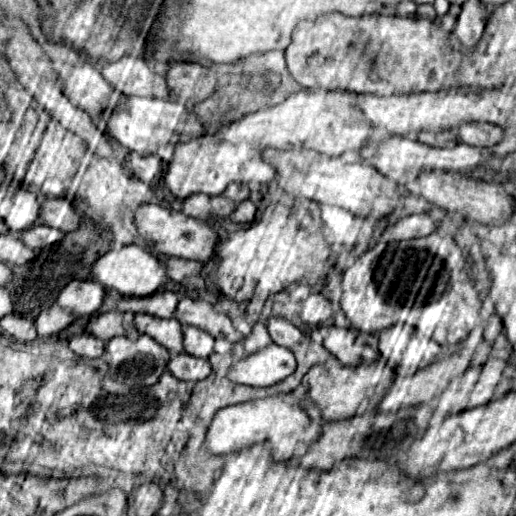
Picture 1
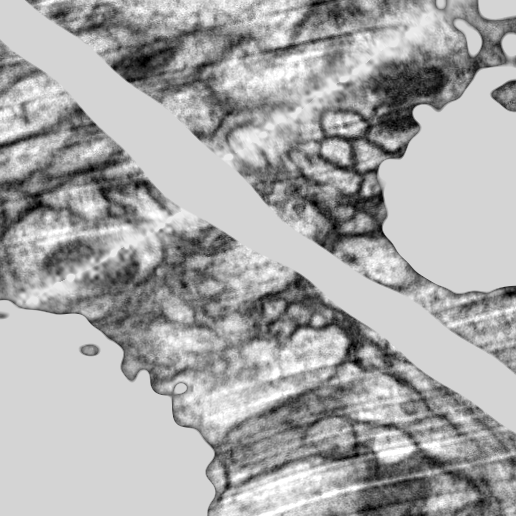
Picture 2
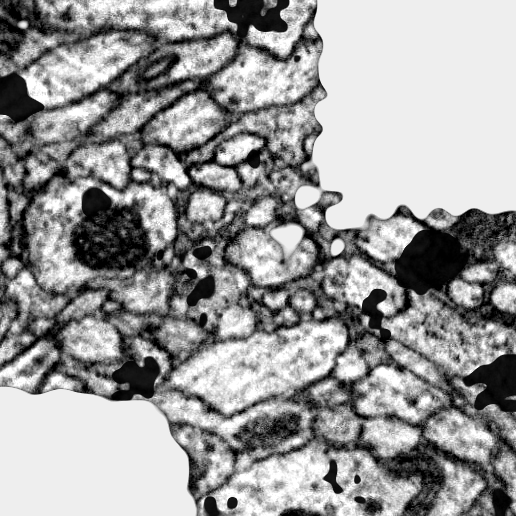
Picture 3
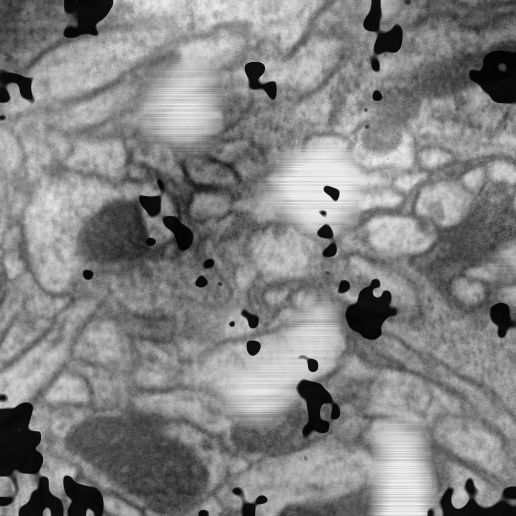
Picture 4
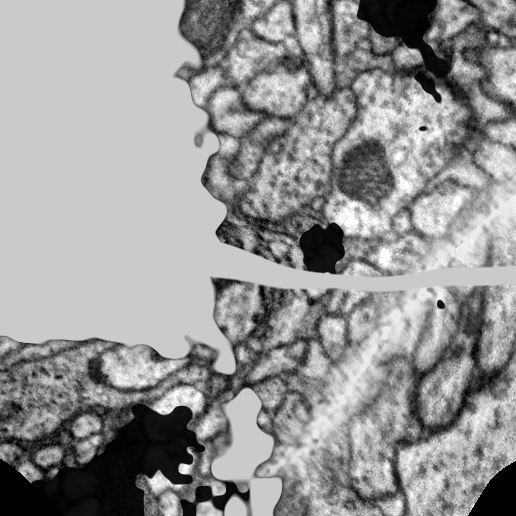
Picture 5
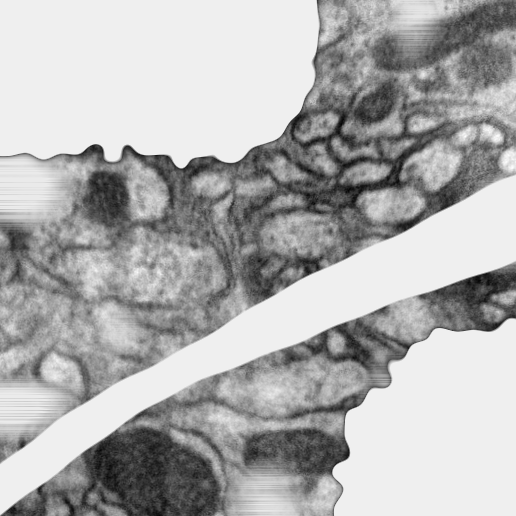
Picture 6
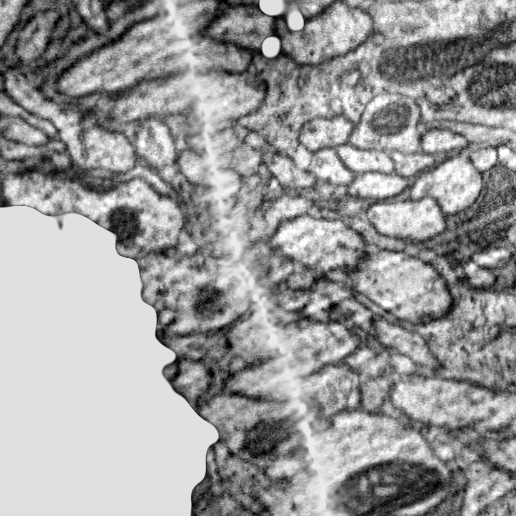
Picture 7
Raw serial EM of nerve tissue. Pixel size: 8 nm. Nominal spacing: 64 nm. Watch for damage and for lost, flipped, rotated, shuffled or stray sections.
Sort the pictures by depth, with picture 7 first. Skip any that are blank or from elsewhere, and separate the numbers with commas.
7, 6, 5, 4, 3, 2, 1

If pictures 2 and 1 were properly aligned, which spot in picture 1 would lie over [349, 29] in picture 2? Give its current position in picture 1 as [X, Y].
[165, 475]

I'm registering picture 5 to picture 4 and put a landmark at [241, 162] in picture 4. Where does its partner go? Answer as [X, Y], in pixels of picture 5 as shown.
[333, 331]

